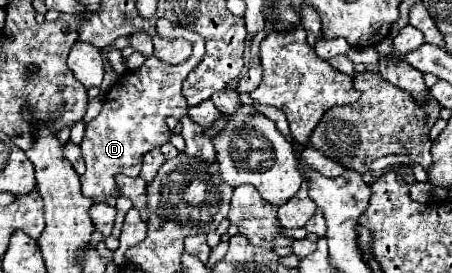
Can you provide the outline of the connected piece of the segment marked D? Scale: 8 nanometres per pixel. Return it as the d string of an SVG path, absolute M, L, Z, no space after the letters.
M167 20L157 22L157 34L169 40L187 38L193 44L193 54L187 62L177 66L171 66L157 58L147 58L141 68L121 76L105 95L101 114L87 124L85 136L81 140L81 152L87 164L87 170L81 176L81 186L83 194L93 198L95 202L119 194L115 188L117 174L139 176L143 154L147 150L159 148L169 140L169 128L165 124L167 116L187 114L187 100L183 98L181 84L187 78L187 74L203 60L205 42L195 32L179 28Z

